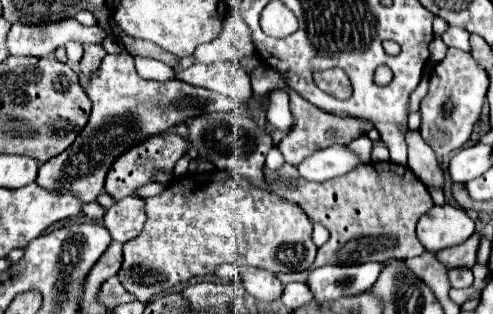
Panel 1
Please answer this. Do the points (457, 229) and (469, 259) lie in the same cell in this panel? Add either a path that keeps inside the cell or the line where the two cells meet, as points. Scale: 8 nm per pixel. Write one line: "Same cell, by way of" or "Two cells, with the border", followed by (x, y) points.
Two cells, with the border (437, 253), (439, 250), (463, 244), (463, 242), (467, 241), (467, 238), (470, 238), (476, 232)

